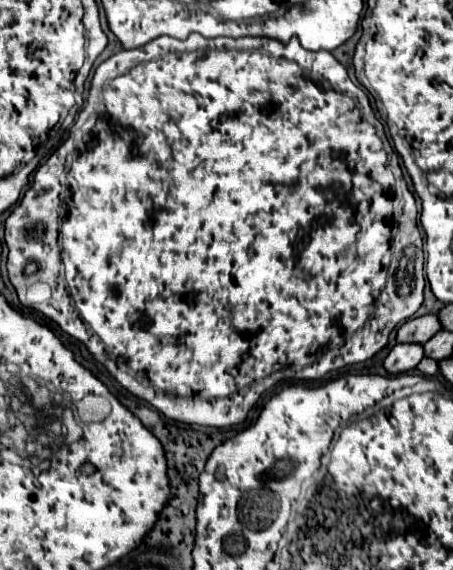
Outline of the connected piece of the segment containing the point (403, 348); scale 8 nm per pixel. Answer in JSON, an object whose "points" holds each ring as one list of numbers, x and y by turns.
{"points":[[406,343,406,345,394,345,390,349,390,353,386,355,384,359,384,369,392,375,398,375,398,373,406,373,410,369,414,369,420,361,424,359,424,353,422,353,422,347,416,345,416,343]]}

